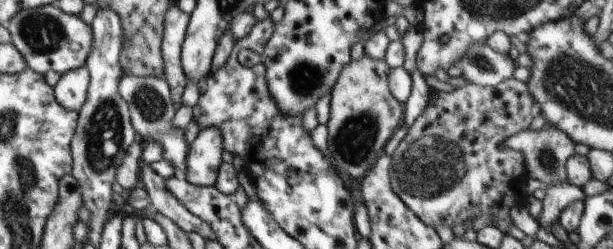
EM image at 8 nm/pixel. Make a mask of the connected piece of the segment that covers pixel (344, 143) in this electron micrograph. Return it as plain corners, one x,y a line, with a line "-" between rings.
364,55
361,59
350,60
341,71
331,89
331,104
328,127
328,151
333,163
348,177
363,179
374,167
383,147
403,124
404,105
390,91
388,72
391,67
385,60
377,60

